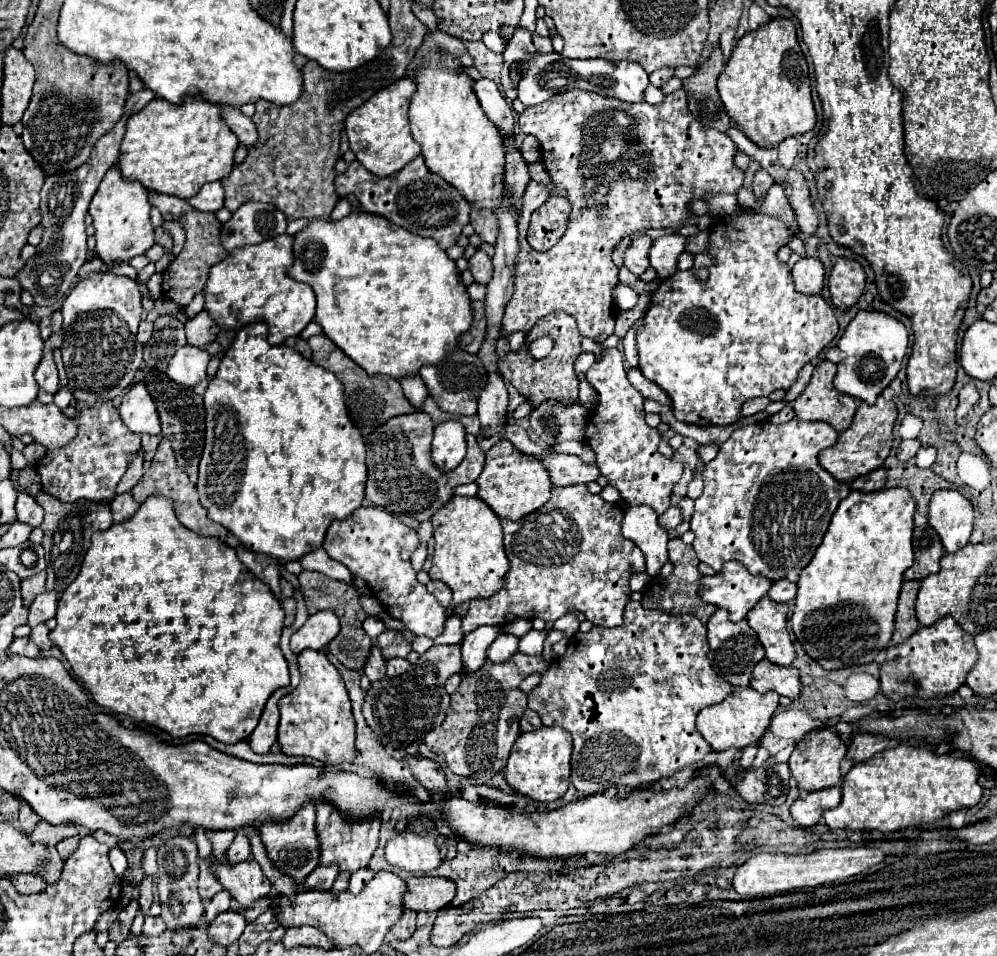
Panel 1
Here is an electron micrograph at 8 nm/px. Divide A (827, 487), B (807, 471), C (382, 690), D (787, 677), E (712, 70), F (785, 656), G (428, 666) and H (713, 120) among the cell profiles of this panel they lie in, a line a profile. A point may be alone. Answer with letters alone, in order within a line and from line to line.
A B
C G
D
E H
F

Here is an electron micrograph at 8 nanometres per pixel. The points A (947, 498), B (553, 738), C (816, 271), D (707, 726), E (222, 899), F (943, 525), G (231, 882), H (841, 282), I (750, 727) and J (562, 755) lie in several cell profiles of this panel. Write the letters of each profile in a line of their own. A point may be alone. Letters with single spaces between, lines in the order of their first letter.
A F
B J
C
D I
E
G
H

